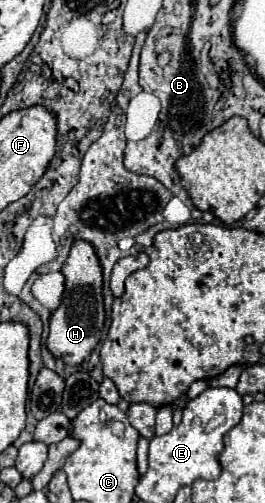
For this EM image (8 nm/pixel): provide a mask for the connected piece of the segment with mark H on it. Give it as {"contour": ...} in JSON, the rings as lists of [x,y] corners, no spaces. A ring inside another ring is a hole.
{"contour":[[[76,240],[72,252],[62,268],[66,276],[66,292],[62,304],[50,318],[50,336],[46,340],[48,350],[54,358],[62,358],[70,366],[80,366],[90,358],[92,350],[98,346],[104,328],[104,304],[102,304],[102,268],[94,254],[92,244]]]}

